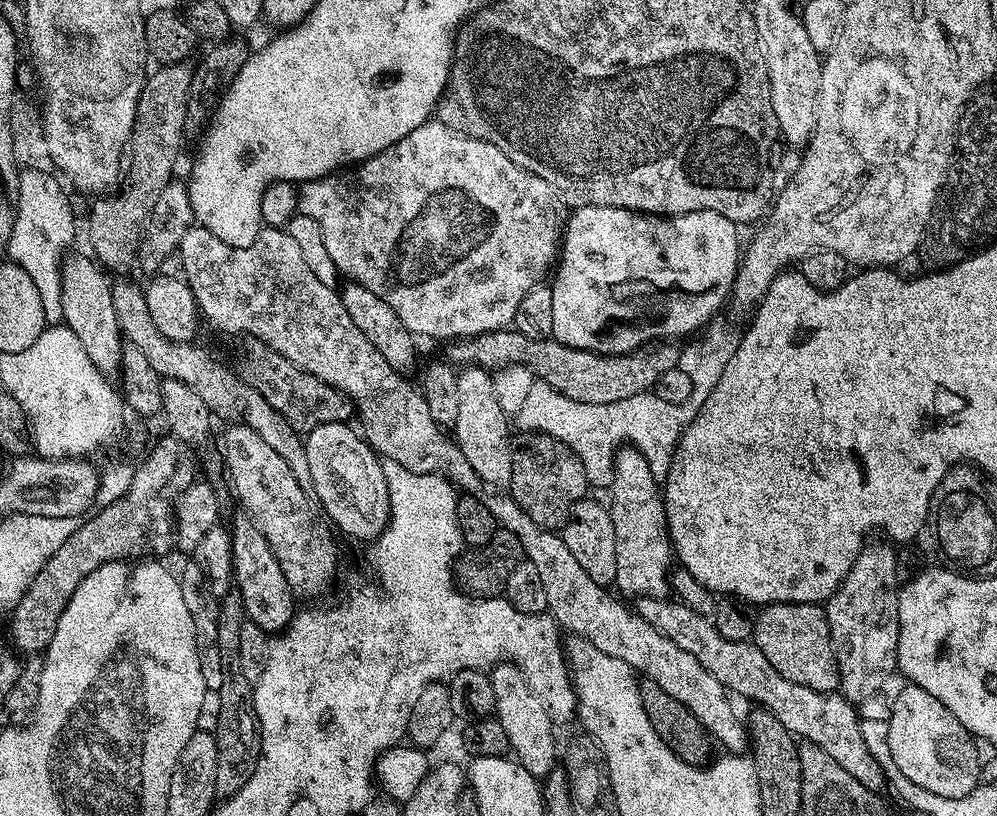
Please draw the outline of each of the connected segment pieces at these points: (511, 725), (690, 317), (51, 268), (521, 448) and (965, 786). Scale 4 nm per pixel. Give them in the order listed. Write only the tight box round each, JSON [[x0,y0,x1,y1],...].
[[491,662,558,778],[550,206,742,356],[6,168,76,326],[507,432,590,530],[888,683,981,798]]

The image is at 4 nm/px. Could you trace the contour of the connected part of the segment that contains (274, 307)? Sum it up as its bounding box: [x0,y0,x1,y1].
[179,226,481,494]

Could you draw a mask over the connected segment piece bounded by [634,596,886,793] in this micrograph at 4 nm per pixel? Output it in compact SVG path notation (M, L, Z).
M641 596L635 601L634 611L637 616L650 622L654 630L670 638L670 642L682 646L686 654L698 658L698 662L706 666L706 670L710 670L710 674L714 674L714 678L718 678L729 693L736 695L737 692L753 700L763 711L774 714L774 718L778 718L778 722L782 722L782 726L786 726L793 736L826 750L826 754L830 754L830 758L834 758L846 774L858 778L858 782L862 782L862 786L871 792L879 793L883 784L885 787L884 770L870 754L862 738L857 709L840 694L819 693L818 690L790 682L770 666L756 644L746 640L730 642L730 638L722 638L709 617L698 615L675 598Z

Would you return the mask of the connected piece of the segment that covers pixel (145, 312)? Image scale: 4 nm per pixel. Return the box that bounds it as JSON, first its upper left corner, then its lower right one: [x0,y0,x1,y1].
[112,278,313,495]

